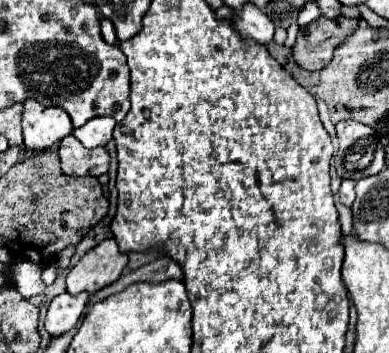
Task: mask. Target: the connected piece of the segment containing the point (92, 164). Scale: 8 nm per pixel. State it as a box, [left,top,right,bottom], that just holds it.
[58,135,110,177]

